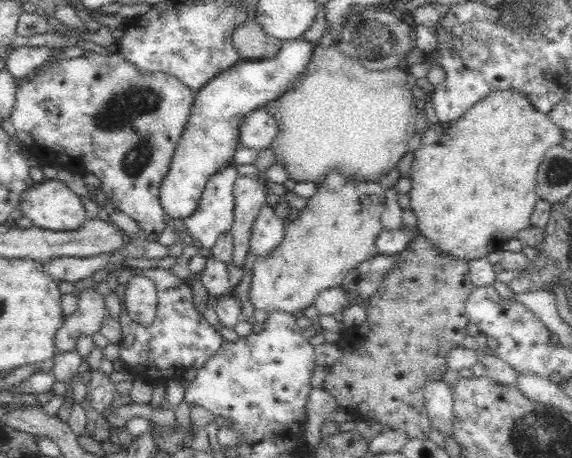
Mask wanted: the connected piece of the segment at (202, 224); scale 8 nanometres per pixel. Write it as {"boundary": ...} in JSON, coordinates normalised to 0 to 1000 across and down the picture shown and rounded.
{"boundary":[[[409,360],[378,376],[358,404],[343,463],[322,476],[329,504],[350,526],[351,539],[371,544],[385,513],[404,509],[411,456],[407,413],[416,384]]]}

